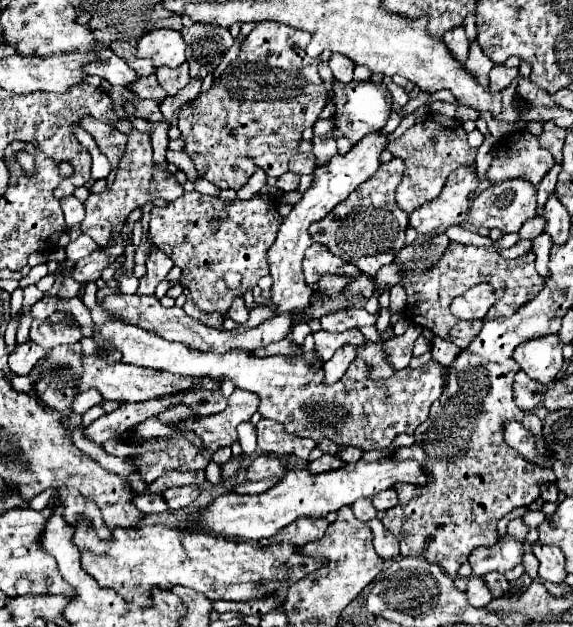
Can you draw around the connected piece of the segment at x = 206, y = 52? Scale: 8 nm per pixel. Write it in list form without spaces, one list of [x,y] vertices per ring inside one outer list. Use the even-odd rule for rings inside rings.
[[[194,23],[182,29],[182,37],[186,41],[186,61],[190,65],[190,77],[204,81],[206,75],[216,65],[210,65],[224,57],[224,53],[232,47],[234,39],[226,27],[218,25],[202,25]]]

